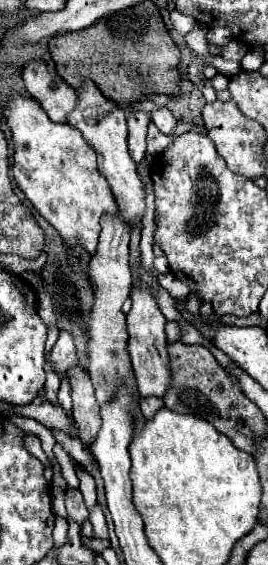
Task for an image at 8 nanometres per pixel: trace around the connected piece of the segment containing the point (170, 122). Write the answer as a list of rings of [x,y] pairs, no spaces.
[[[168,108],[152,112],[152,122],[158,126],[158,130],[162,134],[172,134],[174,128],[176,128],[176,124],[178,124],[178,120],[172,116],[172,112]]]

